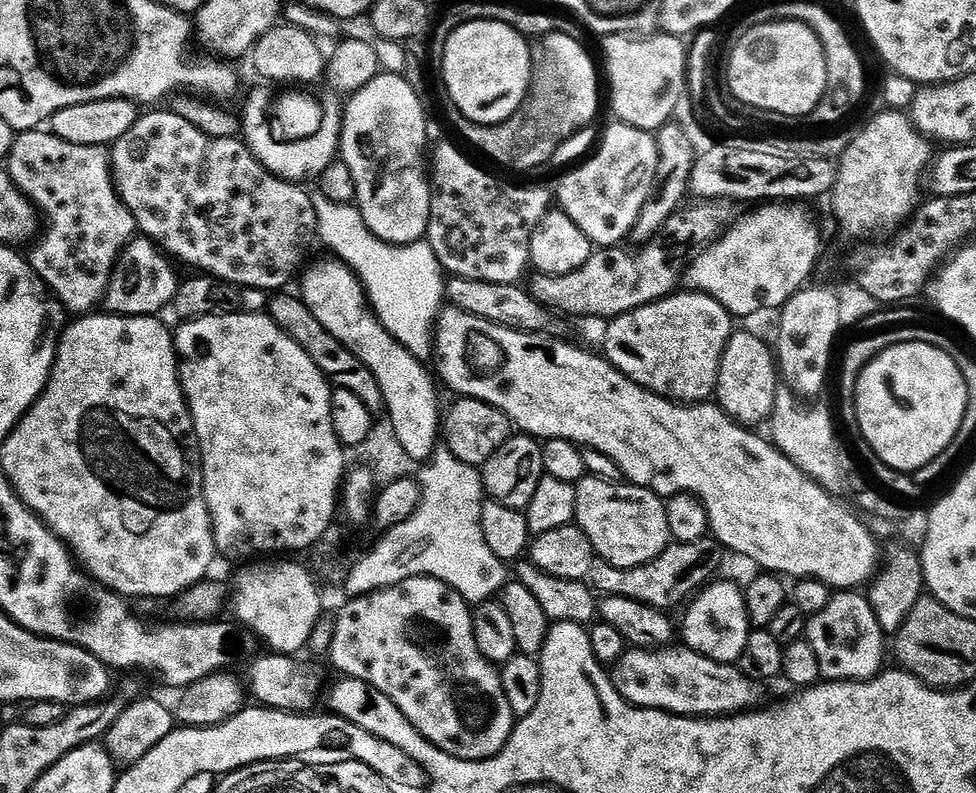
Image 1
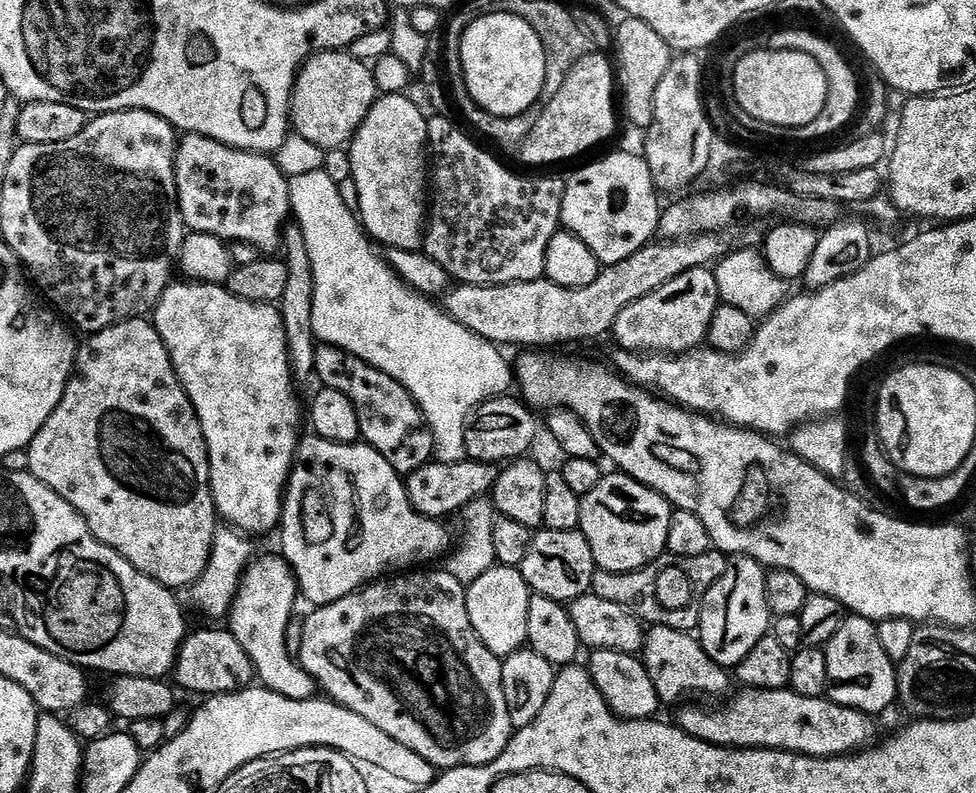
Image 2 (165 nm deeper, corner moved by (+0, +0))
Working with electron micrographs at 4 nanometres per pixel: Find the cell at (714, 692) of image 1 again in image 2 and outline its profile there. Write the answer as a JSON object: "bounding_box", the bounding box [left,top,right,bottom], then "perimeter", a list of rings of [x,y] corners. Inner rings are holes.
{"bounding_box":[678,687,877,758],"perimeter":[[[791,687],[740,690],[725,708],[720,709],[699,708],[696,704],[699,703],[692,702],[684,706],[689,708],[679,709],[678,727],[687,736],[716,744],[719,748],[776,748],[780,752],[831,758],[853,755],[867,749],[877,739],[876,724],[872,721],[875,719],[869,713],[843,708],[824,696],[806,698]]]}

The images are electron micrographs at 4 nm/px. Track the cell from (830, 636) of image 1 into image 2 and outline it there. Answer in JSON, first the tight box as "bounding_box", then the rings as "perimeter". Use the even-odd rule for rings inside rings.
{"bounding_box":[824,615,898,714],"perimeter":[[[845,615],[842,626],[838,626],[838,634],[830,638],[824,653],[829,682],[827,699],[841,704],[843,708],[853,708],[869,714],[884,712],[892,703],[897,703],[898,668],[888,657],[886,650],[882,650],[882,642],[878,638],[878,630],[873,621],[861,616]]]}

